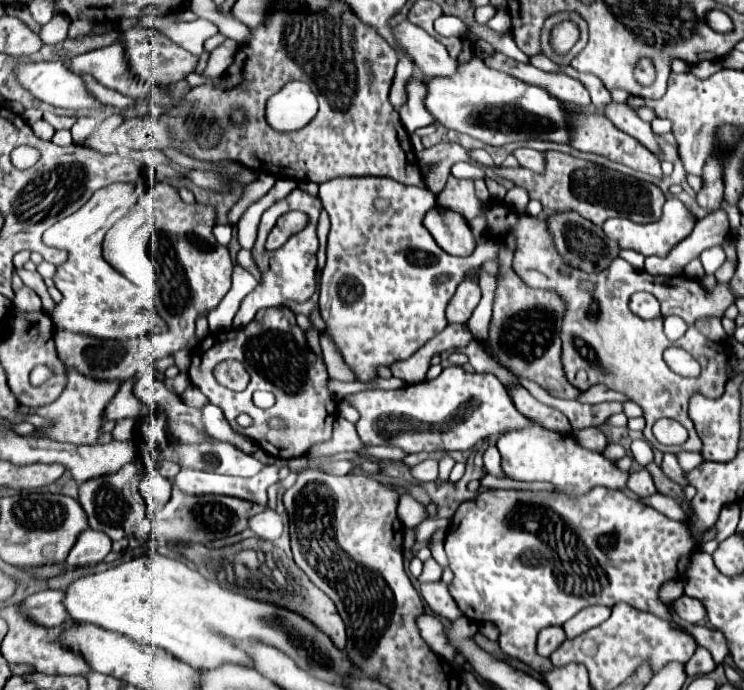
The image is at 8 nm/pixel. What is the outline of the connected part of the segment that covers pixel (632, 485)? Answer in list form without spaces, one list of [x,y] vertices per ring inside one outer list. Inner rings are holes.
[[[641,469],[641,471],[633,471],[633,473],[629,475],[627,487],[629,487],[631,491],[635,491],[637,495],[641,495],[641,497],[649,497],[649,495],[657,493],[651,475],[649,475],[649,471],[645,471],[645,469]]]

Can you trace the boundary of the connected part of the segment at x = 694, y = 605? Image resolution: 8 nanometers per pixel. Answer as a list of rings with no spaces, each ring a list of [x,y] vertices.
[[[687,595],[679,597],[677,601],[673,601],[671,607],[673,607],[673,611],[675,611],[683,621],[687,621],[687,623],[699,623],[699,621],[707,615],[705,607],[703,607],[697,599],[687,597]]]

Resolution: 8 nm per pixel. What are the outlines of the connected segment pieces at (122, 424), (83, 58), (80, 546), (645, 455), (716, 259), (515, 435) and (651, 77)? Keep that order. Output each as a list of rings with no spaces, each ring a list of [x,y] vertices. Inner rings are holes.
[[[122,419],[115,423],[115,429],[111,431],[111,435],[117,441],[129,441],[129,439],[133,439],[135,429],[137,429],[137,423],[133,419]]]
[[[119,45],[101,47],[83,55],[77,55],[71,59],[71,71],[73,73],[89,73],[93,75],[101,85],[115,89],[127,97],[141,97],[147,99],[149,89],[145,89],[143,83],[139,83],[129,71],[127,71],[127,59],[123,55],[123,49]]]
[[[85,529],[79,533],[69,557],[67,565],[69,567],[81,567],[81,565],[91,565],[101,561],[107,553],[111,551],[111,539],[95,529]]]
[[[635,441],[631,445],[631,451],[633,451],[633,459],[637,459],[637,463],[641,465],[647,465],[649,461],[653,461],[653,453],[649,451],[647,441]]]
[[[715,245],[713,249],[705,249],[701,255],[699,255],[703,267],[705,267],[705,273],[707,275],[713,275],[723,263],[725,263],[725,251],[721,245]]]
[[[539,425],[513,429],[501,435],[497,445],[501,453],[501,467],[507,477],[517,481],[551,481],[557,485],[557,491],[565,495],[583,495],[597,485],[621,489],[625,487],[629,475],[619,471],[615,463],[603,457],[601,453],[579,447],[573,437],[543,429]]]
[[[639,59],[635,65],[635,79],[643,85],[651,85],[655,81],[655,69],[653,69],[653,61],[649,59]]]

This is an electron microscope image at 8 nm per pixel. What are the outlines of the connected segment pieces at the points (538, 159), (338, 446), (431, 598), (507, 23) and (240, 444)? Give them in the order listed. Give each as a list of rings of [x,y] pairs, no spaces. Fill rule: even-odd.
[[[515,149],[513,151],[515,159],[519,161],[521,167],[527,167],[531,171],[537,171],[537,173],[543,173],[543,167],[545,167],[545,159],[543,159],[543,153],[535,151],[535,149]]]
[[[337,417],[331,439],[313,445],[307,451],[307,457],[325,457],[325,455],[335,455],[339,451],[357,451],[361,447],[363,447],[363,443],[359,441],[359,437],[355,433],[353,423],[349,423],[343,417]]]
[[[443,581],[425,583],[425,585],[421,585],[421,595],[435,615],[441,615],[449,621],[454,621],[463,616],[455,601],[449,595],[447,583],[443,583]]]
[[[499,9],[497,15],[487,25],[491,29],[495,29],[495,31],[509,31],[511,29],[511,17],[509,17],[509,13],[505,9]]]
[[[207,405],[207,407],[201,409],[201,413],[203,413],[205,429],[207,429],[207,433],[209,433],[211,437],[223,439],[223,441],[231,443],[233,447],[237,447],[237,449],[241,449],[243,453],[249,453],[249,455],[253,455],[253,453],[259,449],[259,445],[257,445],[255,441],[249,441],[249,437],[237,433],[237,431],[225,421],[225,417],[223,417],[221,409],[217,409],[217,405]]]

